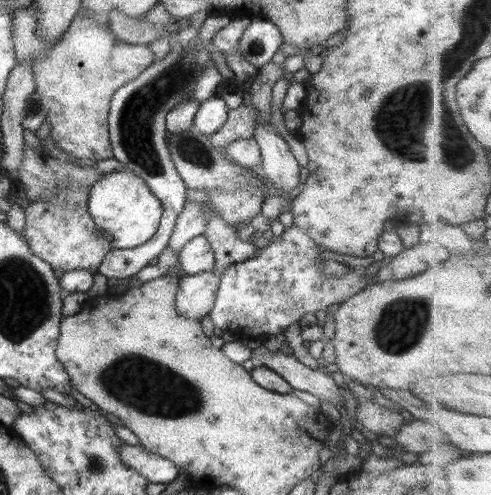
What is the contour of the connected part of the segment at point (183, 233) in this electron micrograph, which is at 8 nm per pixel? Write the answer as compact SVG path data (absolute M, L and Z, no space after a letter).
M185 201L182 212L174 223L172 235L165 246L168 250L172 250L172 254L177 255L188 240L203 234L207 223L207 214L202 214L200 207L202 207L200 202Z

